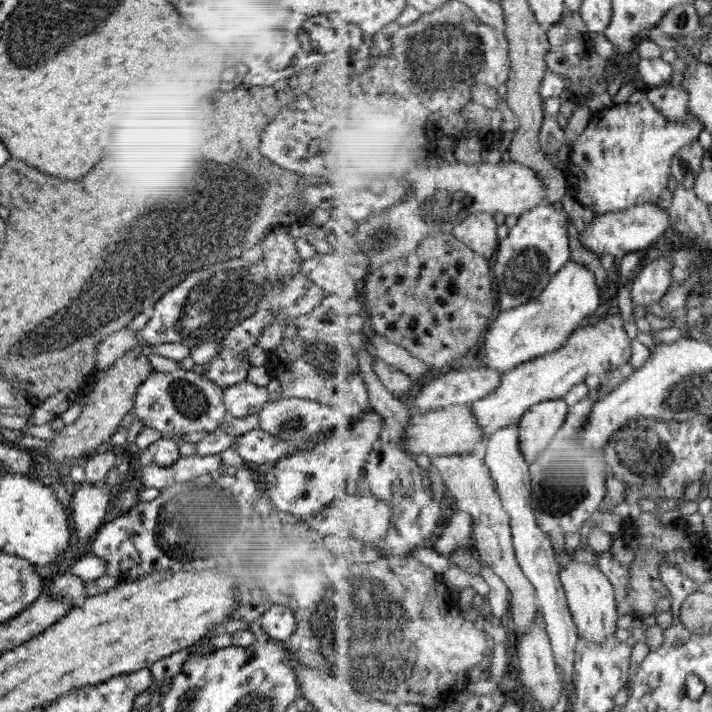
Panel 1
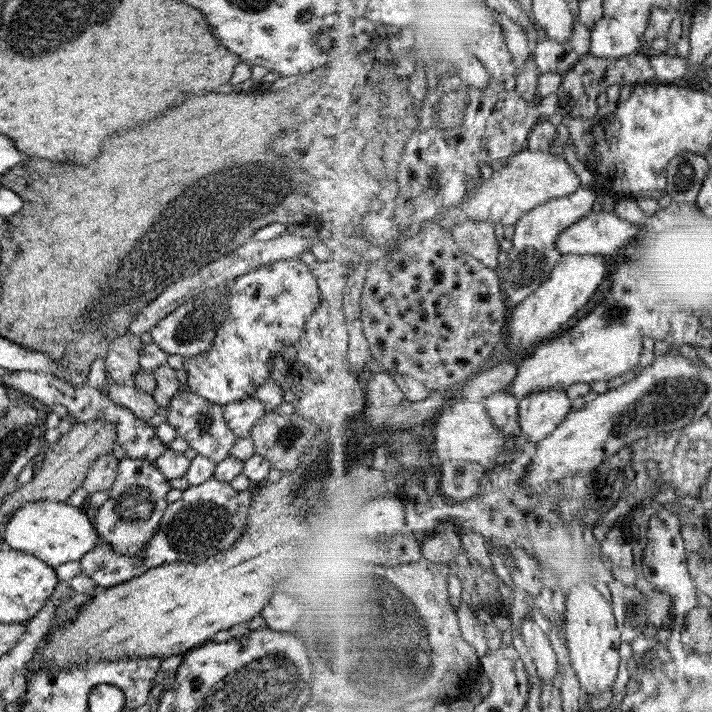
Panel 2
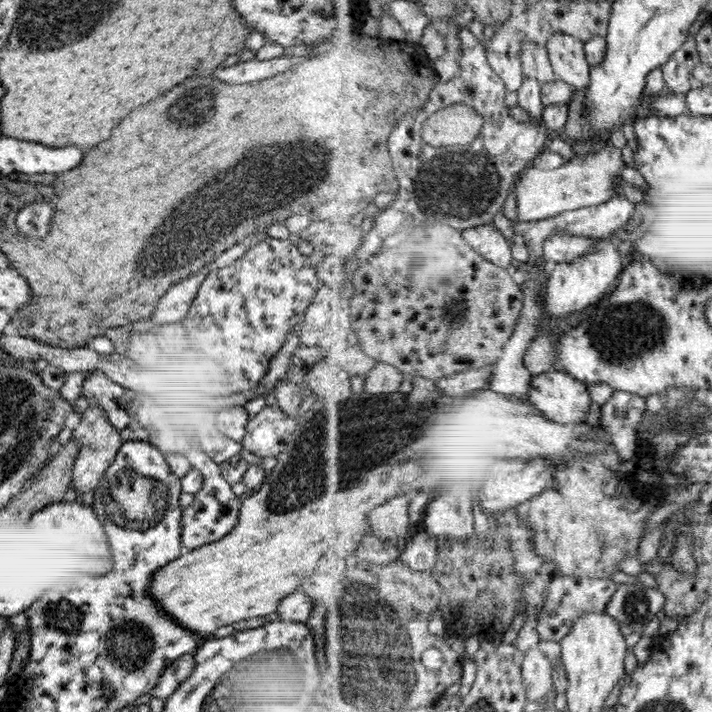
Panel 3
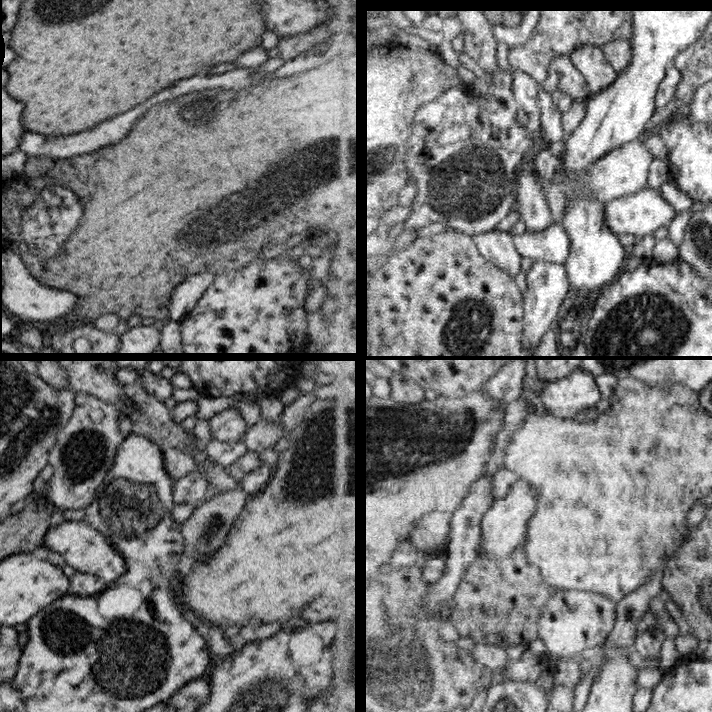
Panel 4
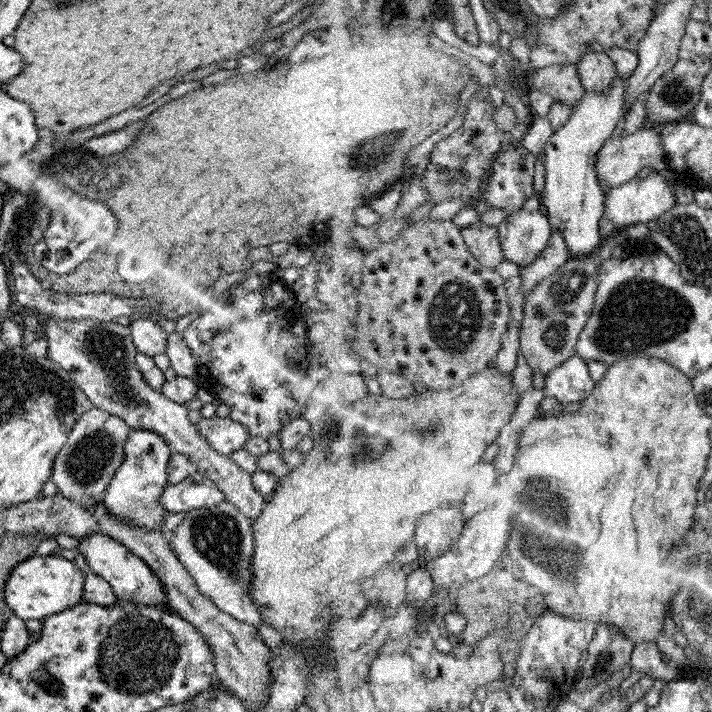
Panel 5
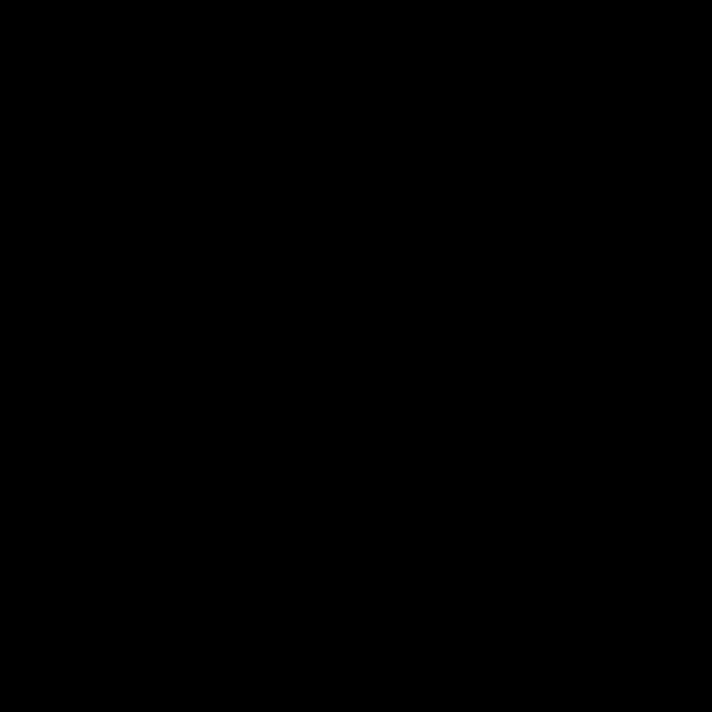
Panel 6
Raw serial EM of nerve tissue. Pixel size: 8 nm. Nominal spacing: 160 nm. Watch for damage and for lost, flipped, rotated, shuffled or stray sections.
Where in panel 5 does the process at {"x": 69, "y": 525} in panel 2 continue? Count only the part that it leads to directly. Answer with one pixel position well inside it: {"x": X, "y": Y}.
{"x": 132, "y": 582}

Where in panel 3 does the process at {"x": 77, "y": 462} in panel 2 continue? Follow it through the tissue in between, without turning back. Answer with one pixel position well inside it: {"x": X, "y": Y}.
{"x": 52, "y": 483}

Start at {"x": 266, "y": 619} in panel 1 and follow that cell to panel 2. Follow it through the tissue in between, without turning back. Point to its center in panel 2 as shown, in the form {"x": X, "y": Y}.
{"x": 280, "y": 614}

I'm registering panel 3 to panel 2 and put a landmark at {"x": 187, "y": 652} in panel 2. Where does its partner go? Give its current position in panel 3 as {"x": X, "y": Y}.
{"x": 190, "y": 645}

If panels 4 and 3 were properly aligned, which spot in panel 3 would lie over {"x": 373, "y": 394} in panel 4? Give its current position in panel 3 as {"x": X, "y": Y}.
{"x": 353, "y": 388}

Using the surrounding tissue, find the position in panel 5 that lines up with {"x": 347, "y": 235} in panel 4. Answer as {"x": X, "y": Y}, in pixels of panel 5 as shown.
{"x": 340, "y": 235}

